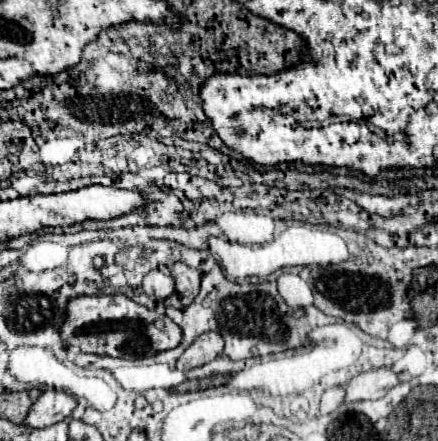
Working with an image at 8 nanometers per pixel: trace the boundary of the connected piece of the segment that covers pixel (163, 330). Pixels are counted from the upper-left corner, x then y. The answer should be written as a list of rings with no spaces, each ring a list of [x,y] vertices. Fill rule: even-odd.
[[[123,294],[79,296],[69,300],[67,318],[61,326],[61,336],[69,346],[79,348],[81,352],[107,354],[127,360],[153,356],[157,352],[177,348],[183,338],[181,328],[171,318],[145,306],[139,306]]]

